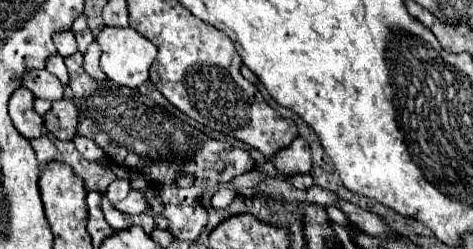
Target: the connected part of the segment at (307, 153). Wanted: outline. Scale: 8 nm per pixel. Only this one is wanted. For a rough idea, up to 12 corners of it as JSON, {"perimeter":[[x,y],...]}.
{"perimeter":[[302,137],[272,161],[284,177],[312,173],[312,151]]}

